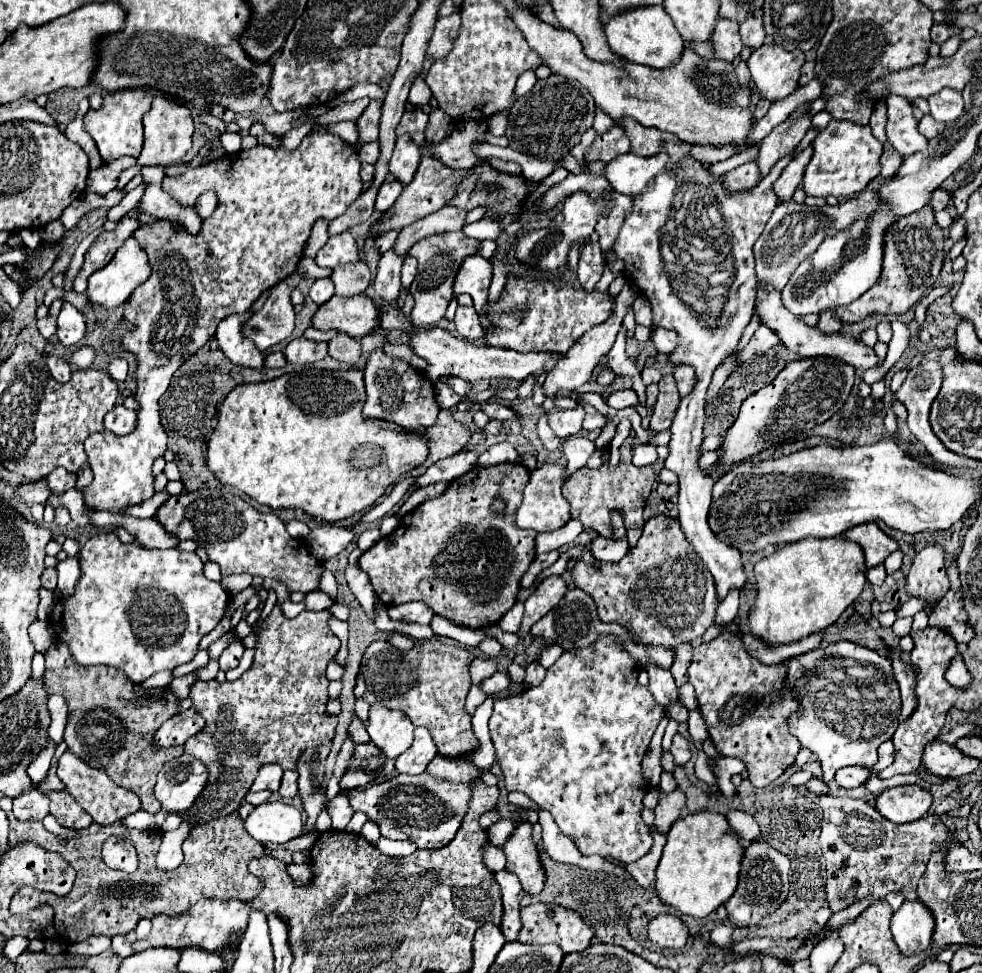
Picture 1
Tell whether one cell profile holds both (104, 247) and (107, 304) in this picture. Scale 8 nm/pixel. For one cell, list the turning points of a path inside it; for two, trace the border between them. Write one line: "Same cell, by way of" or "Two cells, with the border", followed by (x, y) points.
Two cells, with the border (85, 294), (88, 278), (95, 271), (108, 265), (109, 261), (113, 259), (115, 253), (119, 250), (119, 247), (122, 247), (125, 241), (133, 236)

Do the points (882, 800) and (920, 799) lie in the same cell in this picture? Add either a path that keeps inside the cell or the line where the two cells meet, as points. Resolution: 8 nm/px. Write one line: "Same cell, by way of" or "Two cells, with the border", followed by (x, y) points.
Same cell, by way of (885, 803)

